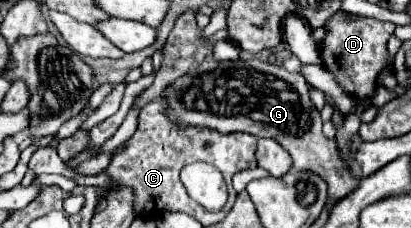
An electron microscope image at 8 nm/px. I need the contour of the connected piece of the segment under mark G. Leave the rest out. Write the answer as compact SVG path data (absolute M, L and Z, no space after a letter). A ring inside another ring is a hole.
M207 59L173 81L163 97L169 105L169 119L181 127L209 127L219 133L249 133L275 139L291 155L293 169L317 173L327 181L329 211L337 201L359 187L359 177L341 157L335 139L327 139L321 133L321 115L309 99L309 87L301 73L289 73L279 65L263 63L259 59Z

